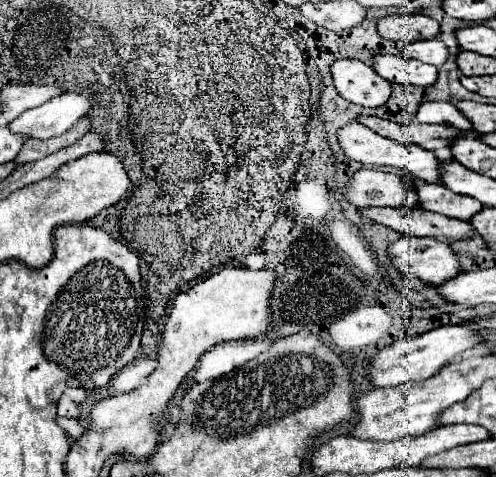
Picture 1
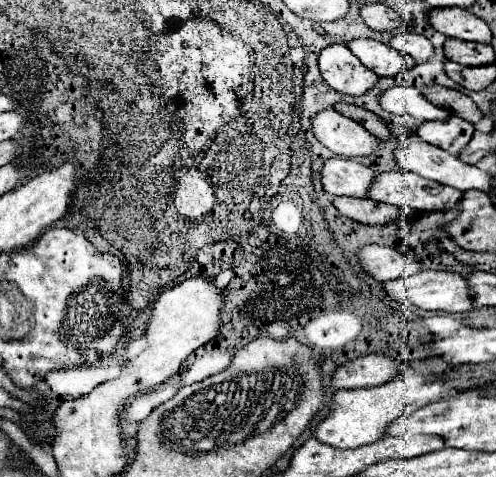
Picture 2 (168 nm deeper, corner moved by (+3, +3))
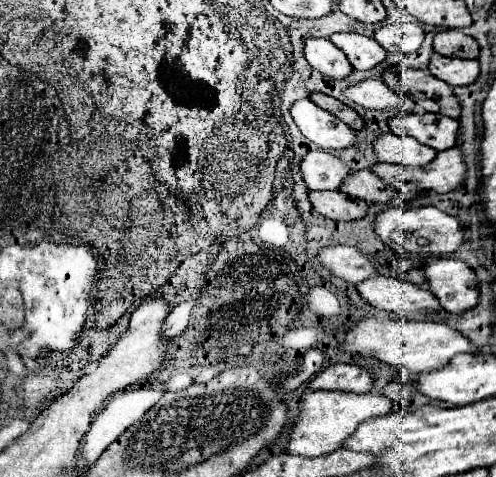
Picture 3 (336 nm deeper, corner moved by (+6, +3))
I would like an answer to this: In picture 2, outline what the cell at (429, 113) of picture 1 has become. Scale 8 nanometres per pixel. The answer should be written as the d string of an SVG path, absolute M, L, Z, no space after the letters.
M394 85L380 93L378 103L384 111L390 111L394 115L404 115L404 113L412 115L418 125L424 121L440 121L440 119L450 117L448 111L444 111L442 107L436 107L428 99L424 99L424 95L416 87Z

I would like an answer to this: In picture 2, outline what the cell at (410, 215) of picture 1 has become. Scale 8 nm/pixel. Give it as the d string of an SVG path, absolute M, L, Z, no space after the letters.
M334 197L332 205L348 219L368 223L368 225L384 225L390 221L398 221L398 207L376 203L368 197Z

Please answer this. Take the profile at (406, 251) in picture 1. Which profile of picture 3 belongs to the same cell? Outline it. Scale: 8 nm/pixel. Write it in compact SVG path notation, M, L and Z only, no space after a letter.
M335 245L325 247L319 253L319 261L337 277L349 281L349 283L361 283L377 273L373 263L367 259L363 251L349 245Z

